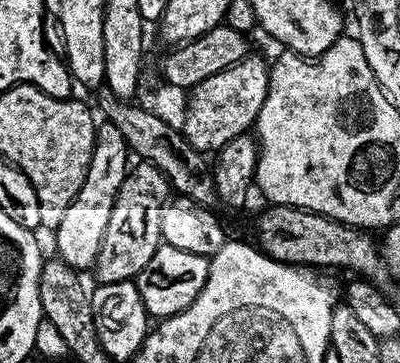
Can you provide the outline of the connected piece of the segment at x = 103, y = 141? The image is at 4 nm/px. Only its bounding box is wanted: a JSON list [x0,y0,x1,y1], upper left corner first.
[53,123,128,270]

